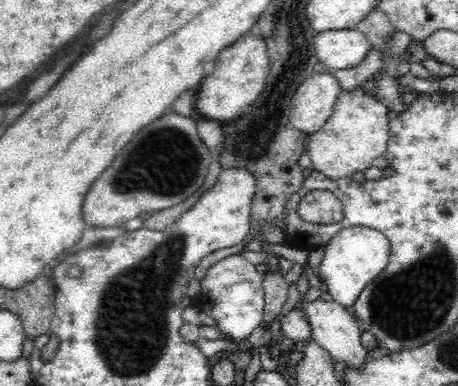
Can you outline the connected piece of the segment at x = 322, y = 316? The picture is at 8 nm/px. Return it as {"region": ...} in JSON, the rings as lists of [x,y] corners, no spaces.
{"region":[[[301,297],[294,309],[304,313],[305,319],[308,319],[312,341],[320,345],[327,353],[330,353],[332,359],[339,360],[345,366],[355,368],[367,361],[368,352],[360,344],[361,331],[345,306],[339,305],[333,300],[323,300],[320,297],[314,300]]]}

